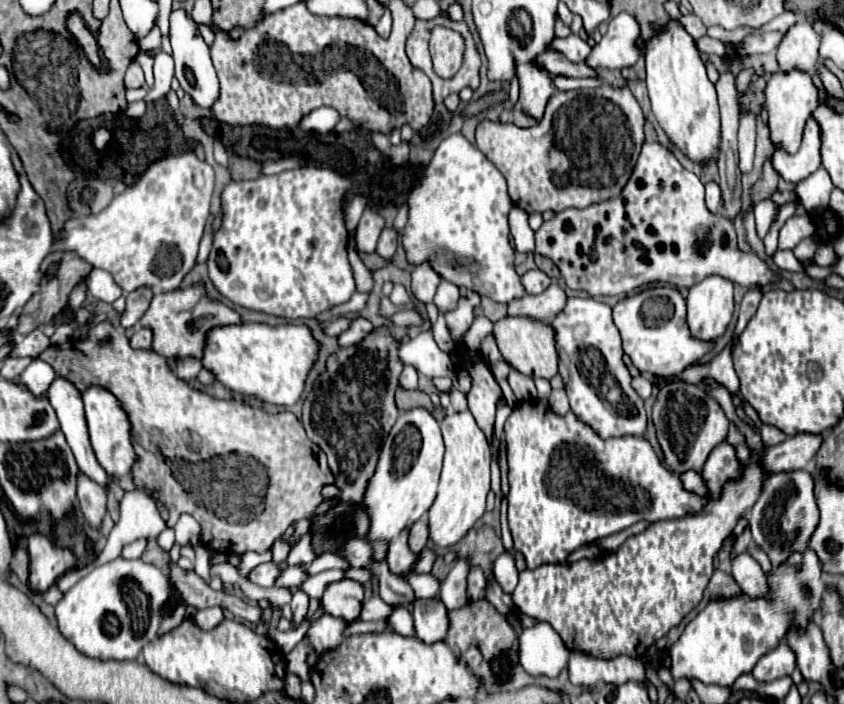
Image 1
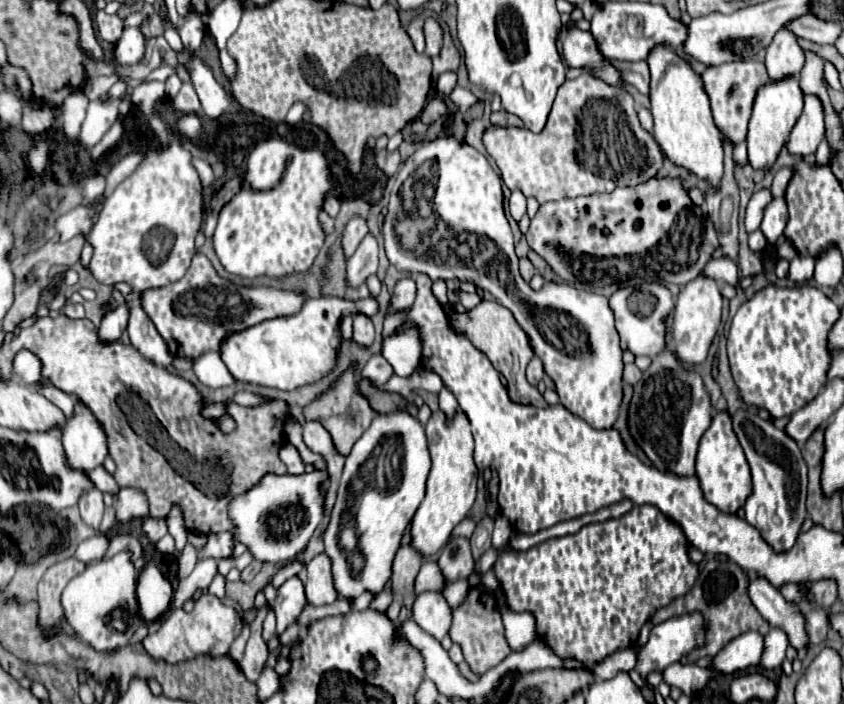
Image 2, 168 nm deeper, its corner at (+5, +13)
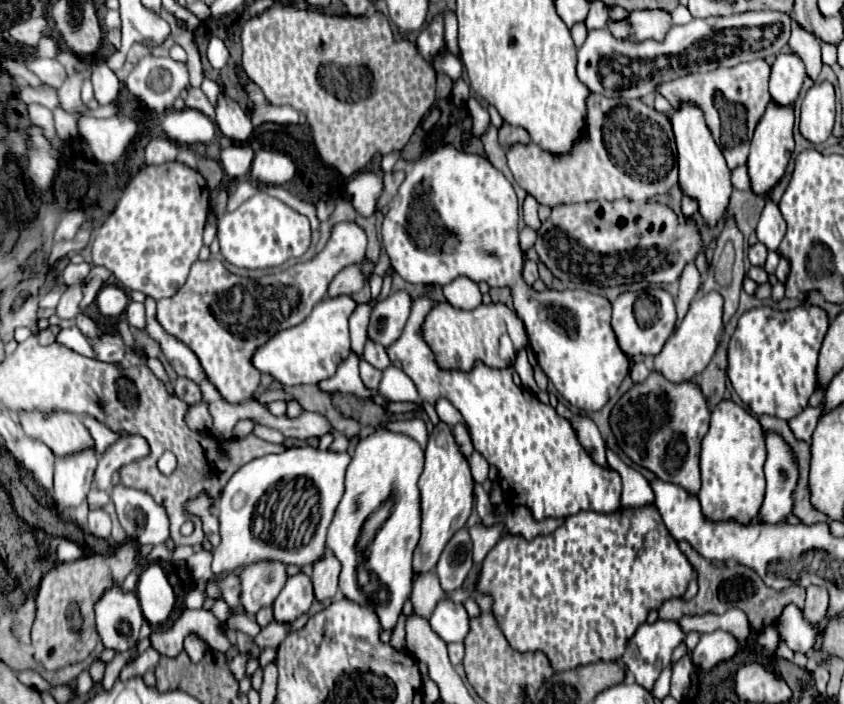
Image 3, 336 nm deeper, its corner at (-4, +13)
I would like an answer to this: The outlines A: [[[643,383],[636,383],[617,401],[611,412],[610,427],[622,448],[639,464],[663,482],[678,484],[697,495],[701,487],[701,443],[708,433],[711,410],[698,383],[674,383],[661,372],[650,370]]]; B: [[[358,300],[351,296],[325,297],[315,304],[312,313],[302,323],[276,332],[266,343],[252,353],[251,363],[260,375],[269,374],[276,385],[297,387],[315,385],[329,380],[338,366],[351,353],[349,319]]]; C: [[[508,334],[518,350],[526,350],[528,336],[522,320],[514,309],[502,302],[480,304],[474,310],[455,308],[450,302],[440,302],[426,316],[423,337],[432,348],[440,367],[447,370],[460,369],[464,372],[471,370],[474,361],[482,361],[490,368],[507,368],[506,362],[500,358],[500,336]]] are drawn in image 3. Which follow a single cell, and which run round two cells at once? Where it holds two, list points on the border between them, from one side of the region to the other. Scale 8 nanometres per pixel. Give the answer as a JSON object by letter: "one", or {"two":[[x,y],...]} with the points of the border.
{"A":"one","B":"one","C":"one"}

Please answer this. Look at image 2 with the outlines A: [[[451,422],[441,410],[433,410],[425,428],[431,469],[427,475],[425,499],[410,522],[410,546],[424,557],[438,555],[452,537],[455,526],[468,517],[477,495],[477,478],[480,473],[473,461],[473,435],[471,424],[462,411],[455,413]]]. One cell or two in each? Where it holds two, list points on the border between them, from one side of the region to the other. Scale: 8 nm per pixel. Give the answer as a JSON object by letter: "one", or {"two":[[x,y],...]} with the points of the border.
{"A":"one"}

